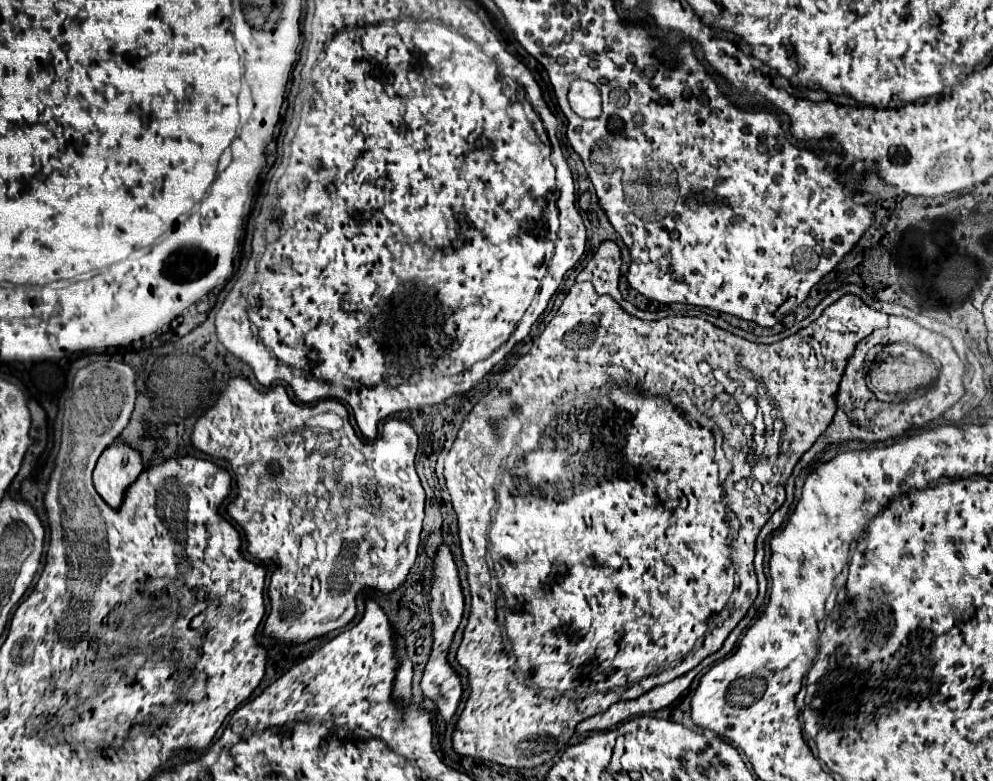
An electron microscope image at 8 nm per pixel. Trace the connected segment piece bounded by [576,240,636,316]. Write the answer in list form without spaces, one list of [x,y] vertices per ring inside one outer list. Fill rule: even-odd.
[[[606,240],[600,244],[600,248],[594,252],[594,264],[588,266],[576,276],[576,282],[592,282],[594,290],[598,294],[612,296],[628,314],[636,316],[636,306],[626,302],[620,296],[618,290],[618,278],[620,278],[620,250],[614,242]]]

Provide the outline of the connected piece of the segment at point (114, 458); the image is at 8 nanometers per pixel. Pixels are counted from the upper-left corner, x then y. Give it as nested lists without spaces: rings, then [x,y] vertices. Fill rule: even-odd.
[[[114,442],[102,452],[94,468],[94,488],[110,508],[120,508],[124,492],[136,482],[140,472],[140,454],[128,444]]]

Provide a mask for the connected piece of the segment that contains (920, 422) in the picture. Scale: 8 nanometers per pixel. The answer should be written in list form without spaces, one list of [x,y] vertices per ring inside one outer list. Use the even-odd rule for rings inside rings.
[[[890,316],[890,326],[884,330],[872,332],[868,338],[860,340],[860,344],[854,350],[854,356],[848,360],[844,378],[840,382],[840,392],[838,392],[838,412],[824,432],[826,440],[864,440],[864,442],[882,442],[894,436],[906,434],[912,426],[924,426],[934,418],[940,418],[944,410],[948,410],[958,398],[964,394],[962,386],[962,374],[964,374],[964,364],[960,362],[958,354],[954,352],[952,344],[948,338],[938,336],[916,322],[900,316]],[[890,342],[906,342],[918,350],[924,350],[930,358],[934,358],[940,364],[940,374],[936,382],[918,398],[904,400],[904,402],[892,402],[892,404],[880,404],[876,396],[868,396],[868,388],[864,382],[864,358],[866,352],[878,344],[890,344]]]

